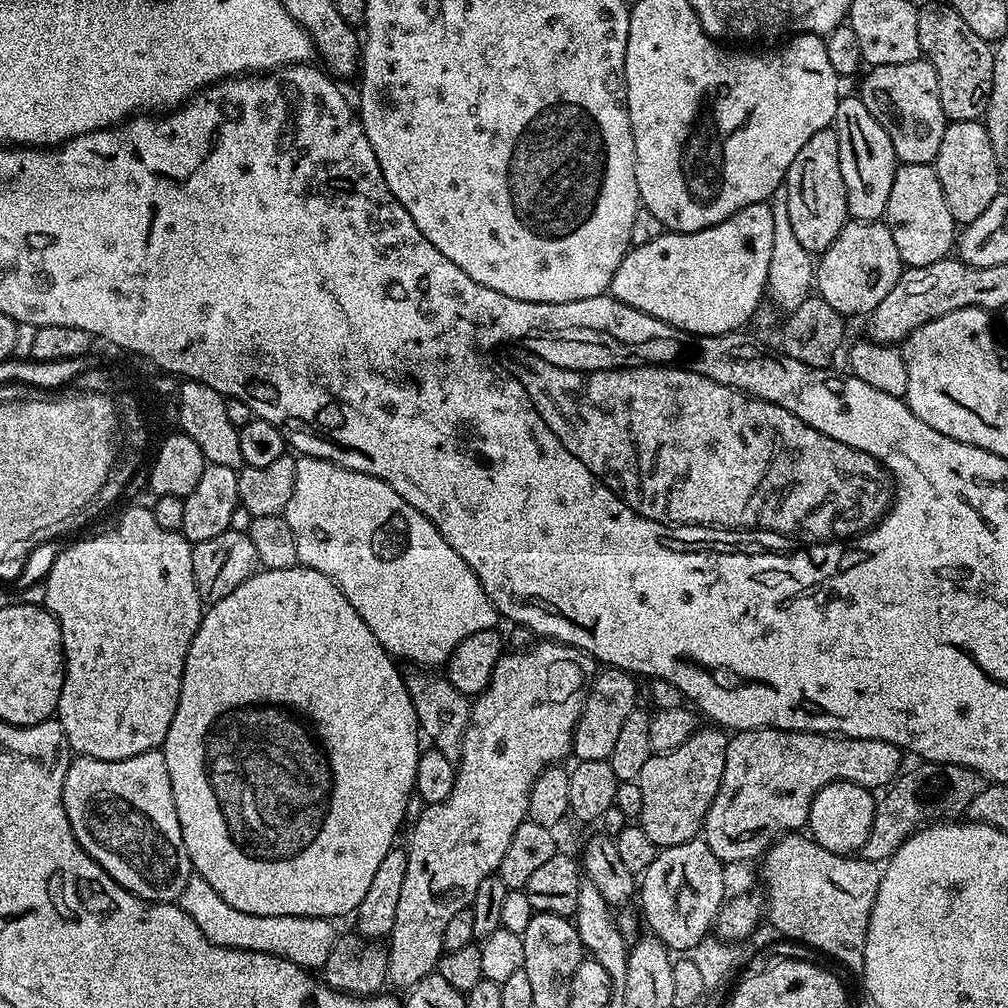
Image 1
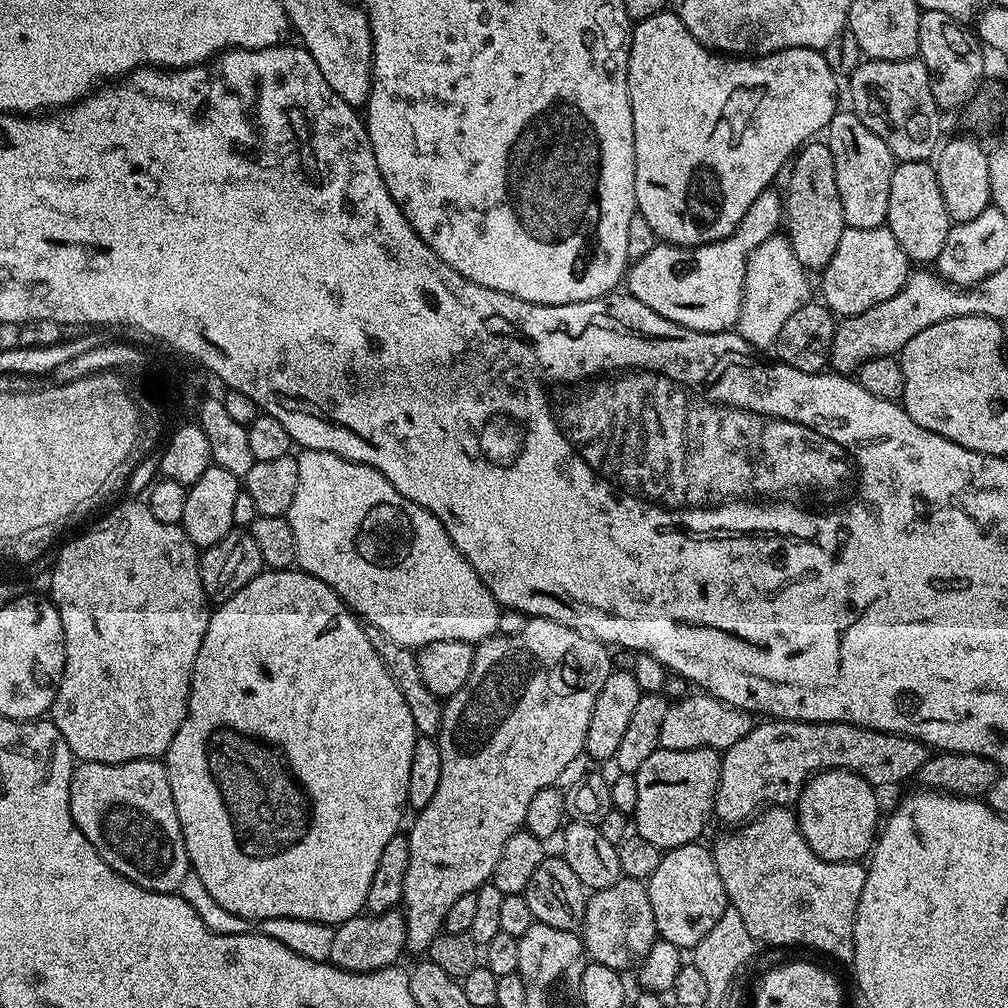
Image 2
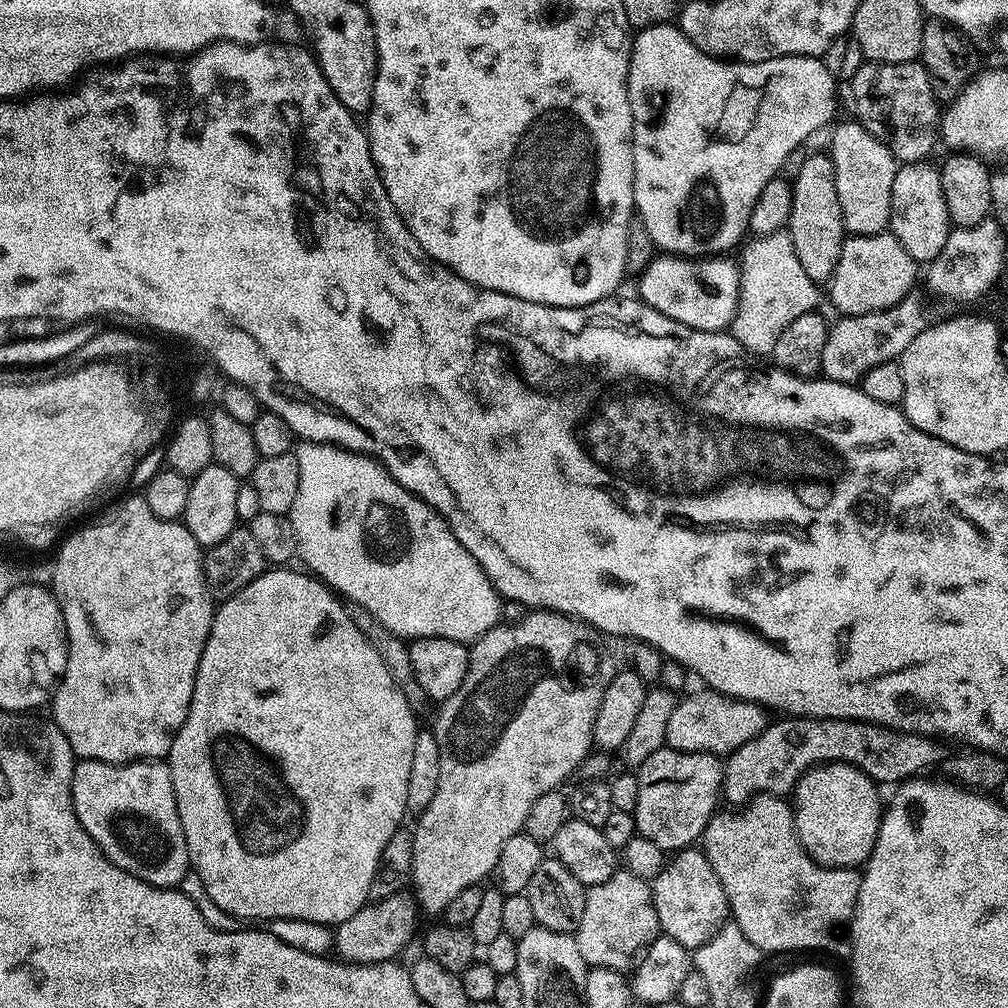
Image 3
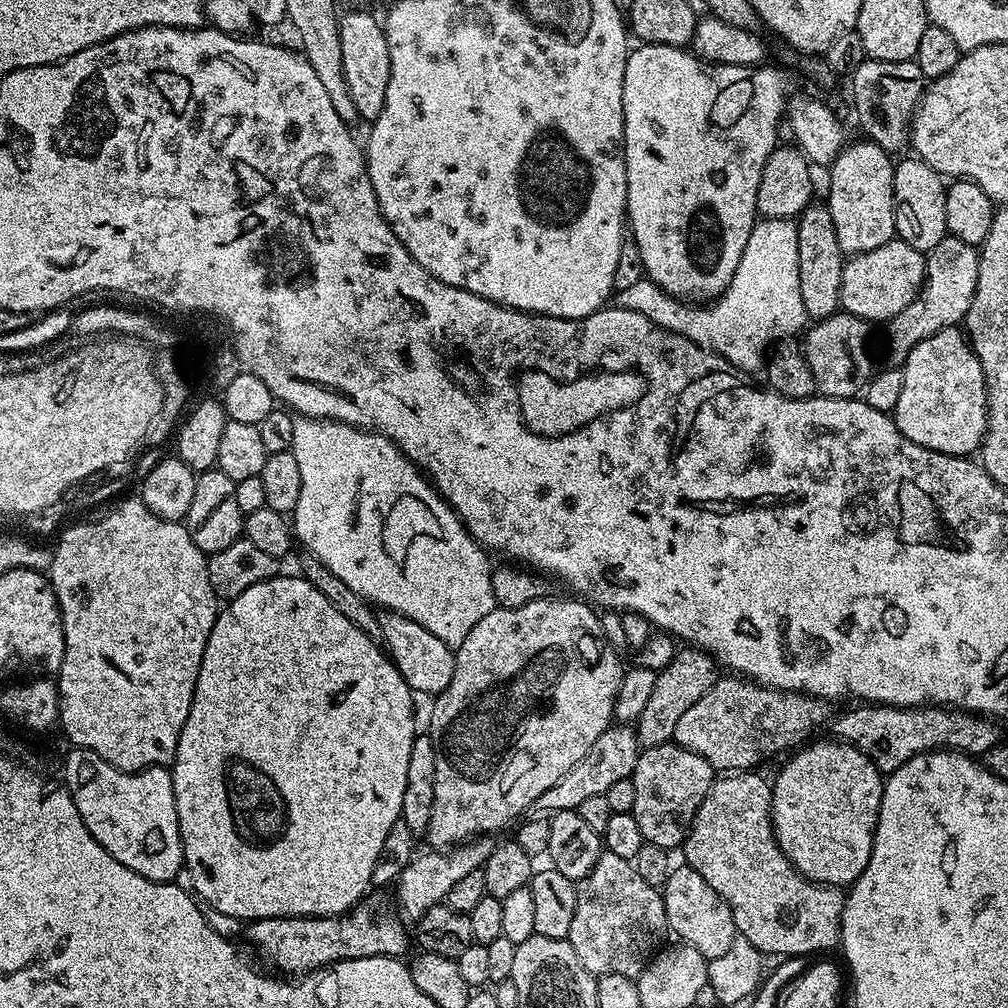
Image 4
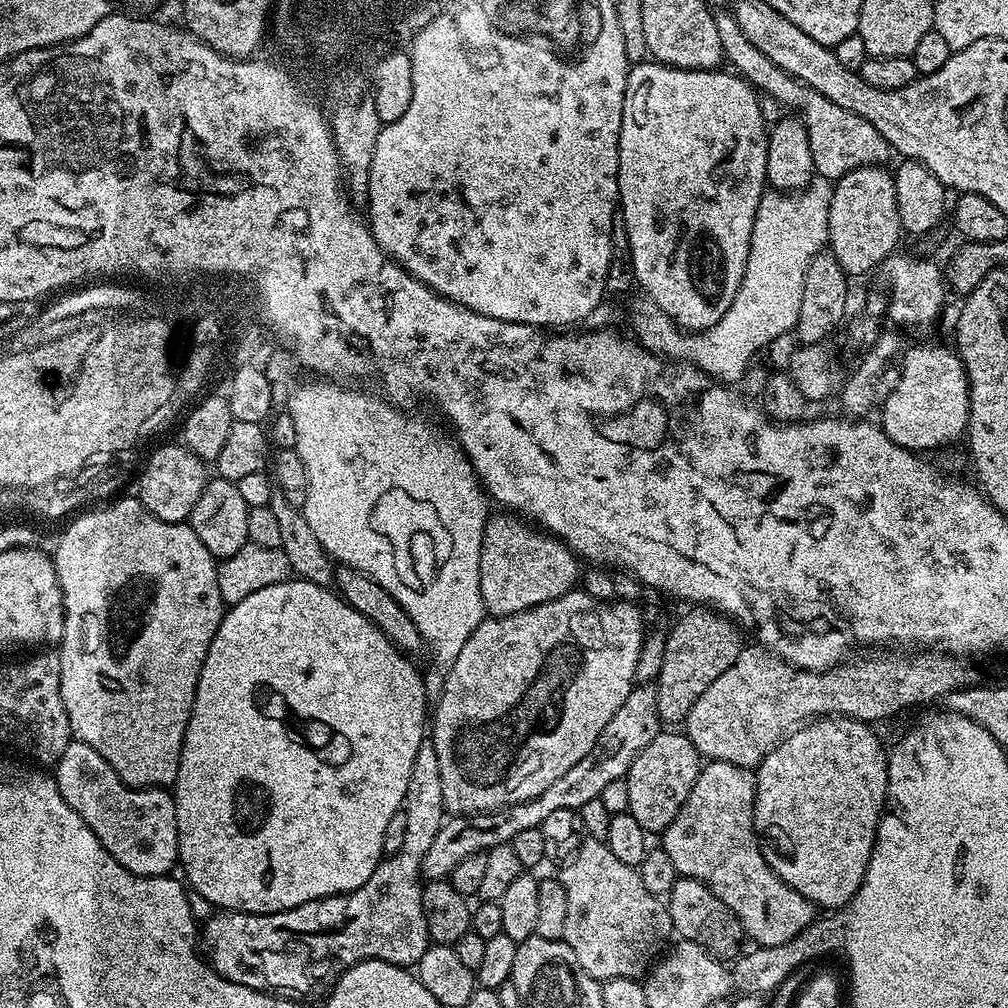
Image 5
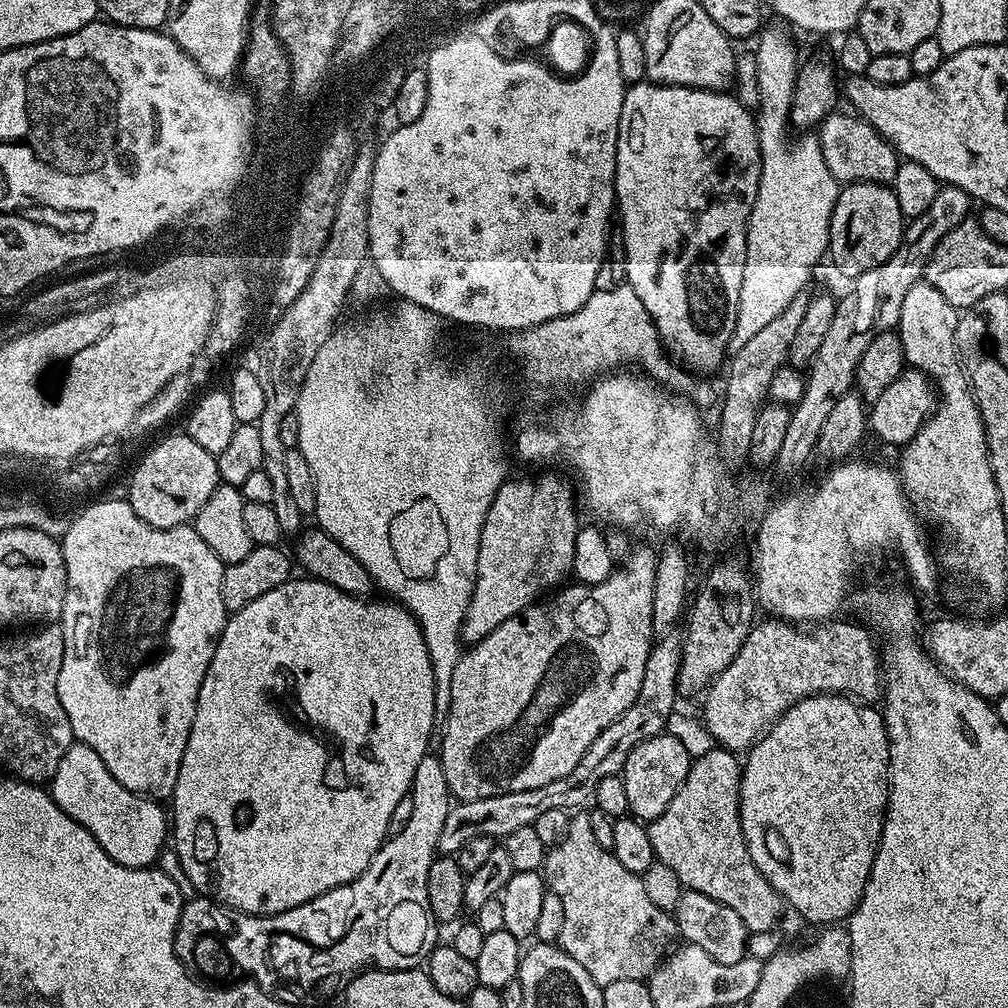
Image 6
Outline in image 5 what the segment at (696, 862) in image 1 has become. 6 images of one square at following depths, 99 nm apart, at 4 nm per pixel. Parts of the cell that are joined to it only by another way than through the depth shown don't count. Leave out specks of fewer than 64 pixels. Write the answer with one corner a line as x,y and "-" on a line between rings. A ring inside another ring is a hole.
678,878
668,892
666,903
675,935
680,940
689,940
702,946
721,962
731,961
741,951
740,943
746,940
744,927
730,906
726,906
726,902
722,902
722,898
715,896
702,882

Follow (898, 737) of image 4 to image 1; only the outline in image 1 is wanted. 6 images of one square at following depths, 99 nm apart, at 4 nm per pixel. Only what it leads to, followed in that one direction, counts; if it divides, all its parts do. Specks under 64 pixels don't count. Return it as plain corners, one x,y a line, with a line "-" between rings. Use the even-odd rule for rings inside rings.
781,728
737,731
726,746
726,770
722,770
718,794
704,819
702,838
725,866
740,864
743,860
755,861
763,857
781,836
795,833
807,825
812,798
819,788
825,788
835,780
845,780
869,790
887,789
901,775
900,756
901,749
890,742
870,738
833,736
823,732
787,732

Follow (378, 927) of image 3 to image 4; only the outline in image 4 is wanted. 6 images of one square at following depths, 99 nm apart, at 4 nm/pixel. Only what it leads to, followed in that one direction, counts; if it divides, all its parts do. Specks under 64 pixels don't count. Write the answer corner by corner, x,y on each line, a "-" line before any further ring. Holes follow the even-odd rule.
480,834
447,850
427,850
428,852
422,853
421,856
420,853
413,855
406,870
402,870
400,879
394,885
396,900
401,908
399,911
409,921
412,919
412,922
419,922
426,914
426,910
430,910
430,906
447,901
450,886
454,886
458,878
466,878
466,874
481,871
496,846
497,841
491,835

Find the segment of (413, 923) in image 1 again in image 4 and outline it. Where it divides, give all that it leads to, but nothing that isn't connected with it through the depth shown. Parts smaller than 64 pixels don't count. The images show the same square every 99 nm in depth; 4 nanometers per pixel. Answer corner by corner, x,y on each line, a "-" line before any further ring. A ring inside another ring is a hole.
541,598
531,600
517,608
502,608
497,606
470,634
466,634
466,642
462,642
459,648
455,649
456,665
454,666
454,678
450,678
450,686
431,701
432,717
428,720
427,735
432,737
434,742
434,810
430,814
426,839
429,840
431,847
436,850
447,850
455,845
463,844
464,841
473,839
477,834
497,834
503,830
507,824
515,825
531,809
532,803
562,774
570,774
582,758
598,742
598,738
613,723
614,702
618,694
618,686
622,682
626,668
620,665
620,660
616,657
614,649
608,645
608,640
604,637
604,628
600,625
597,609
593,605
580,598
572,600
548,600

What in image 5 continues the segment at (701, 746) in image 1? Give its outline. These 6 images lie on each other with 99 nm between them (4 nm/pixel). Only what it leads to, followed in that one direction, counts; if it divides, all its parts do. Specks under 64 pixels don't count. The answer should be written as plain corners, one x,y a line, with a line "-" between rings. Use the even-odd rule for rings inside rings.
662,730
634,758
626,777
628,789
630,790
630,802
628,810
642,826
645,832
649,834
663,834
674,822
678,810
690,798
690,790
694,790
694,782
698,778
702,767
702,757
699,750
692,745
690,738
680,730

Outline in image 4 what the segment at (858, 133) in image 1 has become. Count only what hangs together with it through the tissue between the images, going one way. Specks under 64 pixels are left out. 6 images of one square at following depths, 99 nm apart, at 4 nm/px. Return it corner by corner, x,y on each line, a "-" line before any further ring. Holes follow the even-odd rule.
875,142
864,143
868,144
849,143
836,155
835,162
830,165
832,177
828,180
826,203
830,210
830,218
834,218
834,234
838,234
838,246
849,257
878,250
878,246
886,246
886,242
890,242
896,236
893,157

